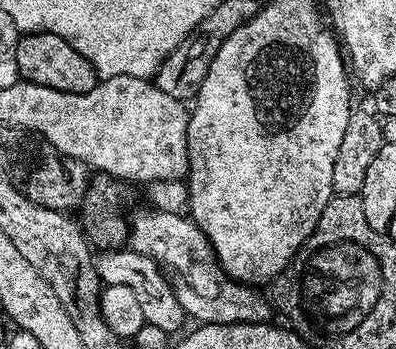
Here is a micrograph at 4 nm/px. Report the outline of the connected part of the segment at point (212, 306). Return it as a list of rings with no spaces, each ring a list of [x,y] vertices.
[[[145,207],[134,218],[128,221],[128,245],[136,253],[143,253],[153,257],[159,266],[165,270],[167,280],[173,289],[173,295],[178,299],[185,316],[195,322],[206,325],[232,325],[240,322],[252,322],[254,324],[265,324],[274,315],[271,302],[256,291],[257,288],[245,285],[231,278],[227,278],[222,266],[217,262],[217,254],[211,246],[210,241],[204,235],[197,224],[183,214],[166,214],[162,210],[153,207]]]

